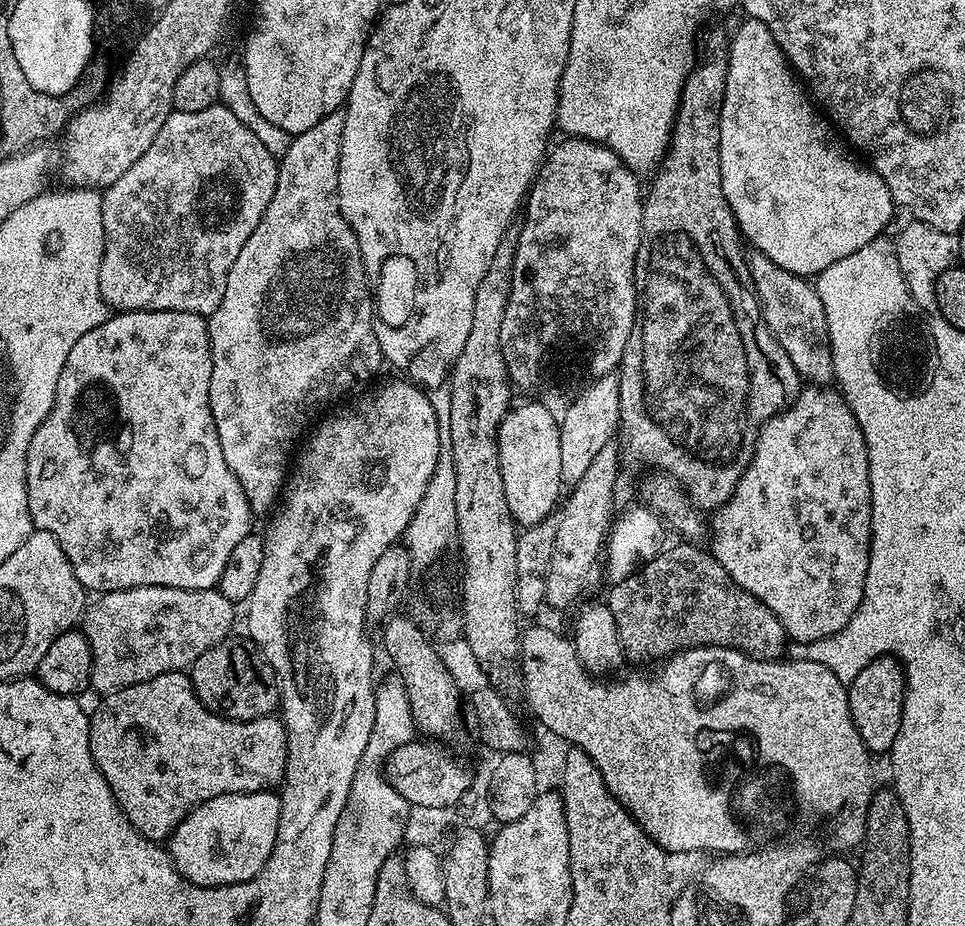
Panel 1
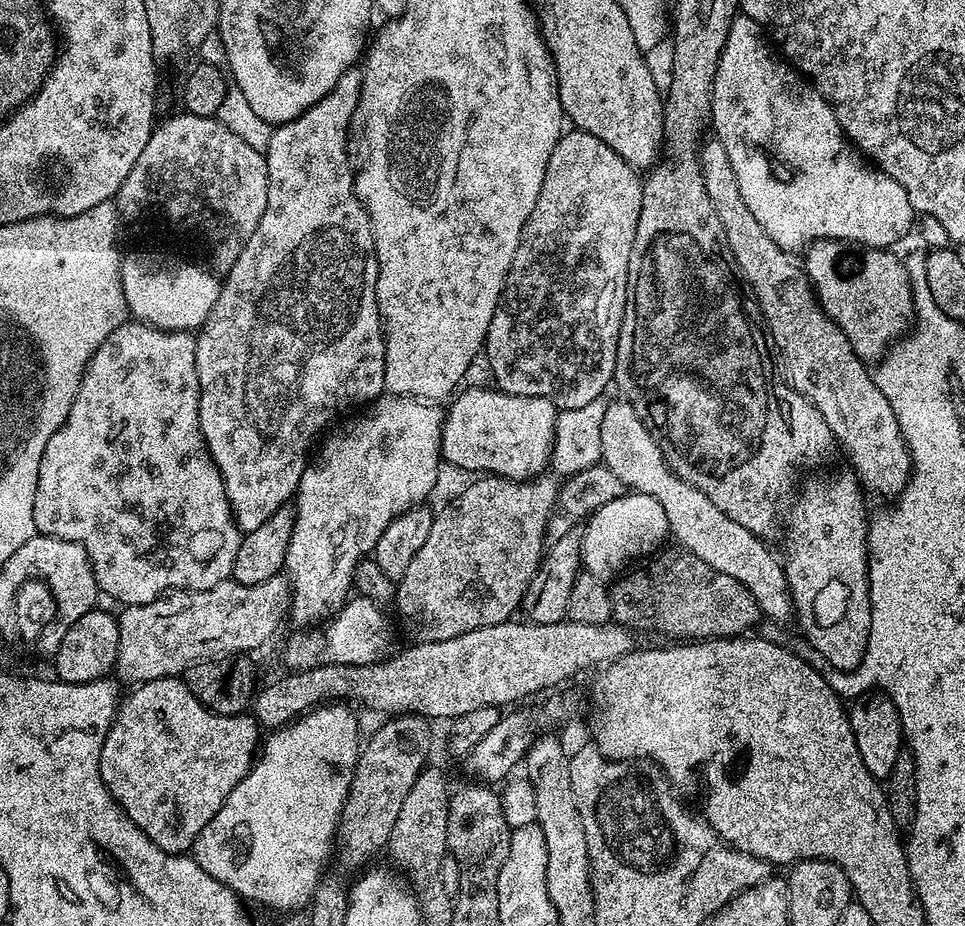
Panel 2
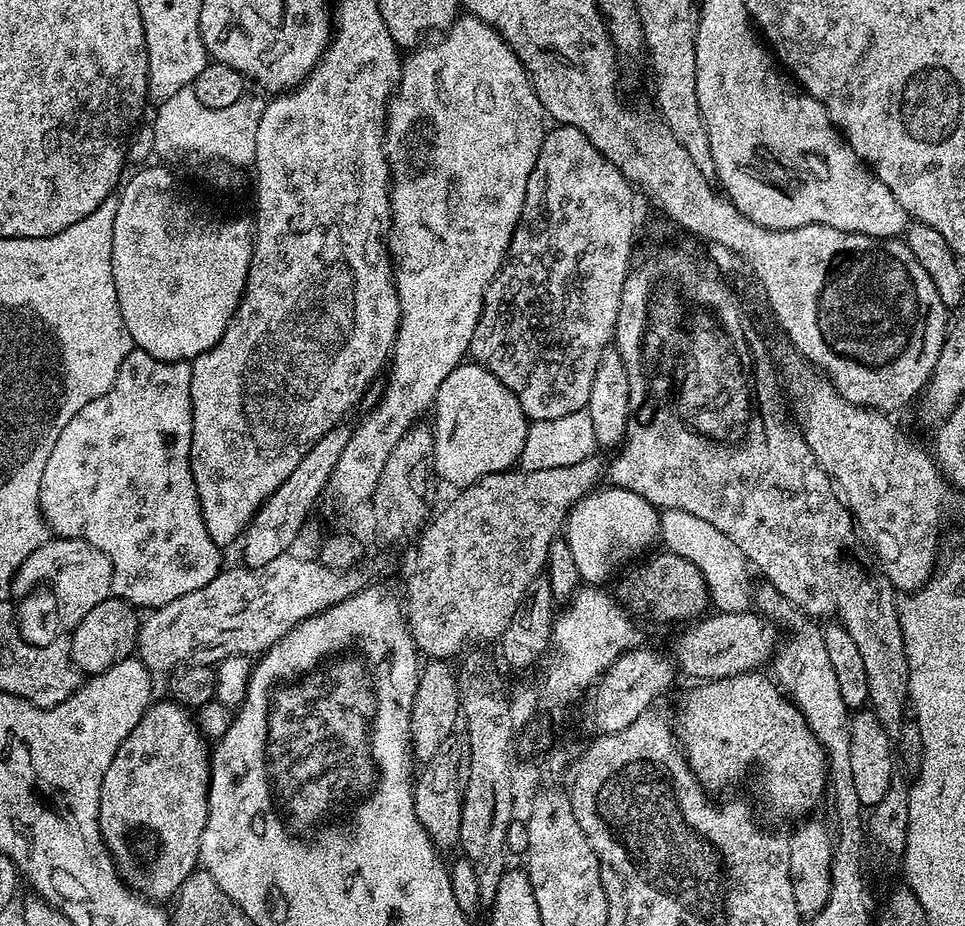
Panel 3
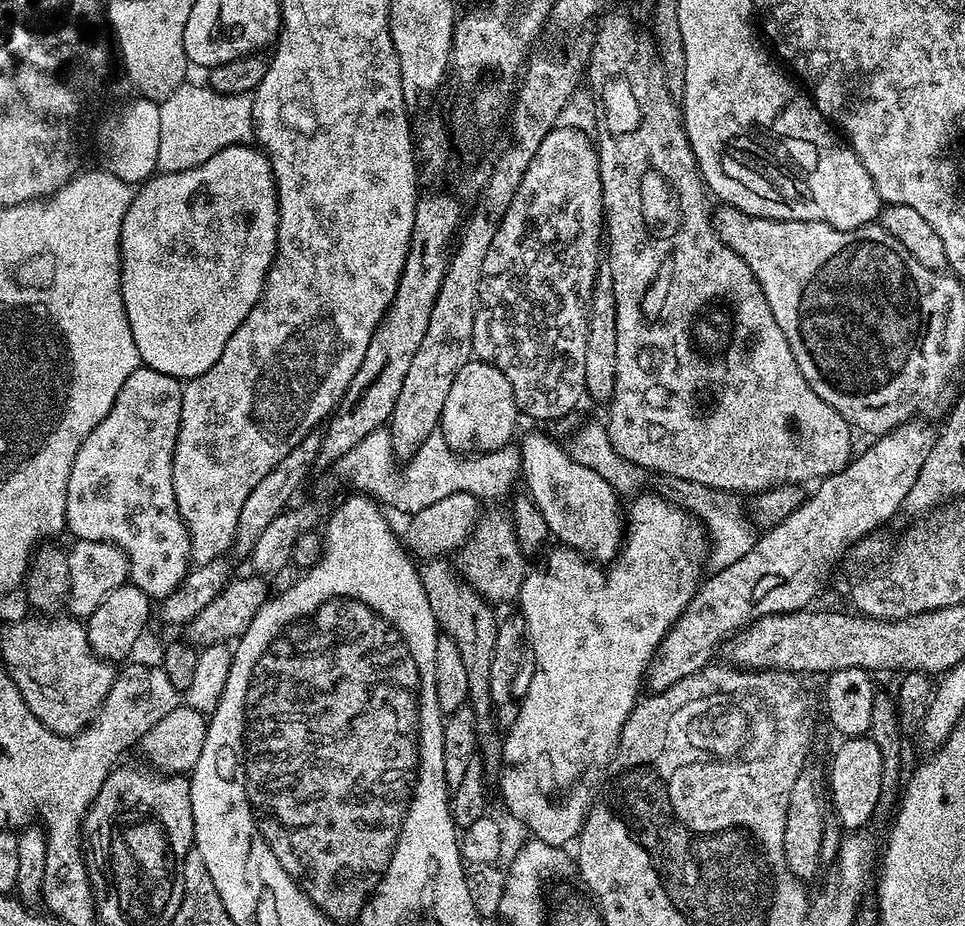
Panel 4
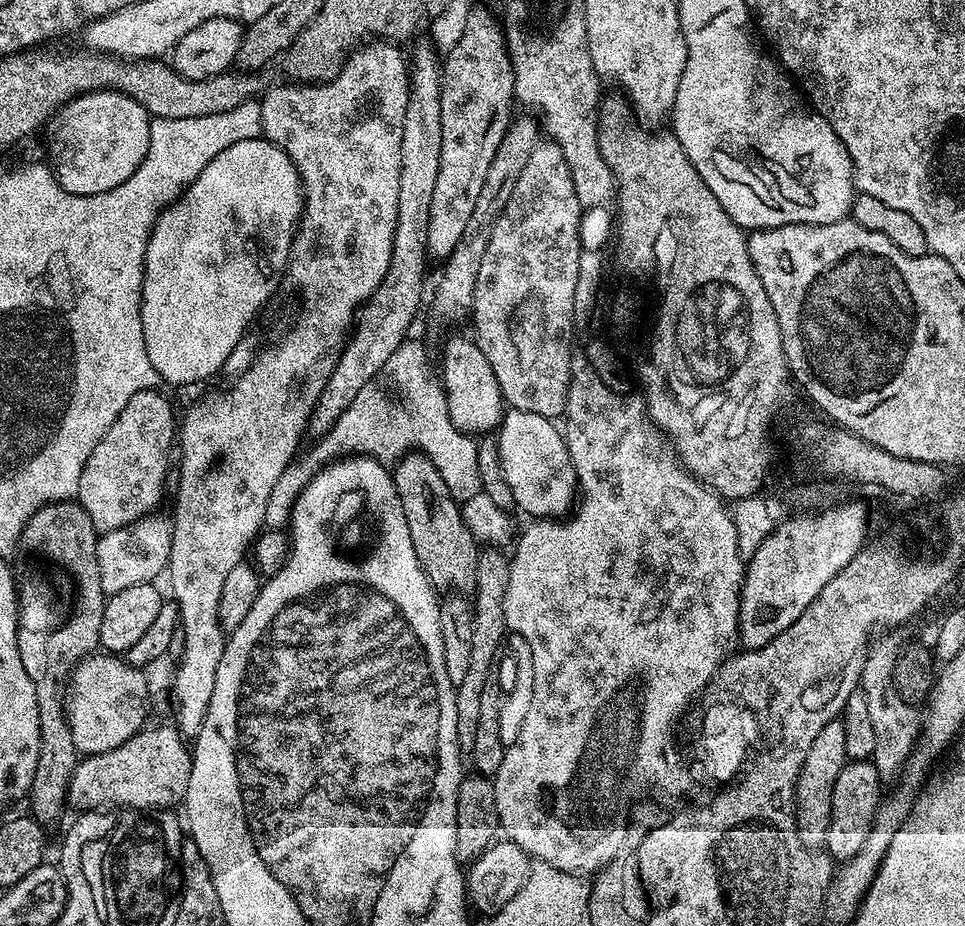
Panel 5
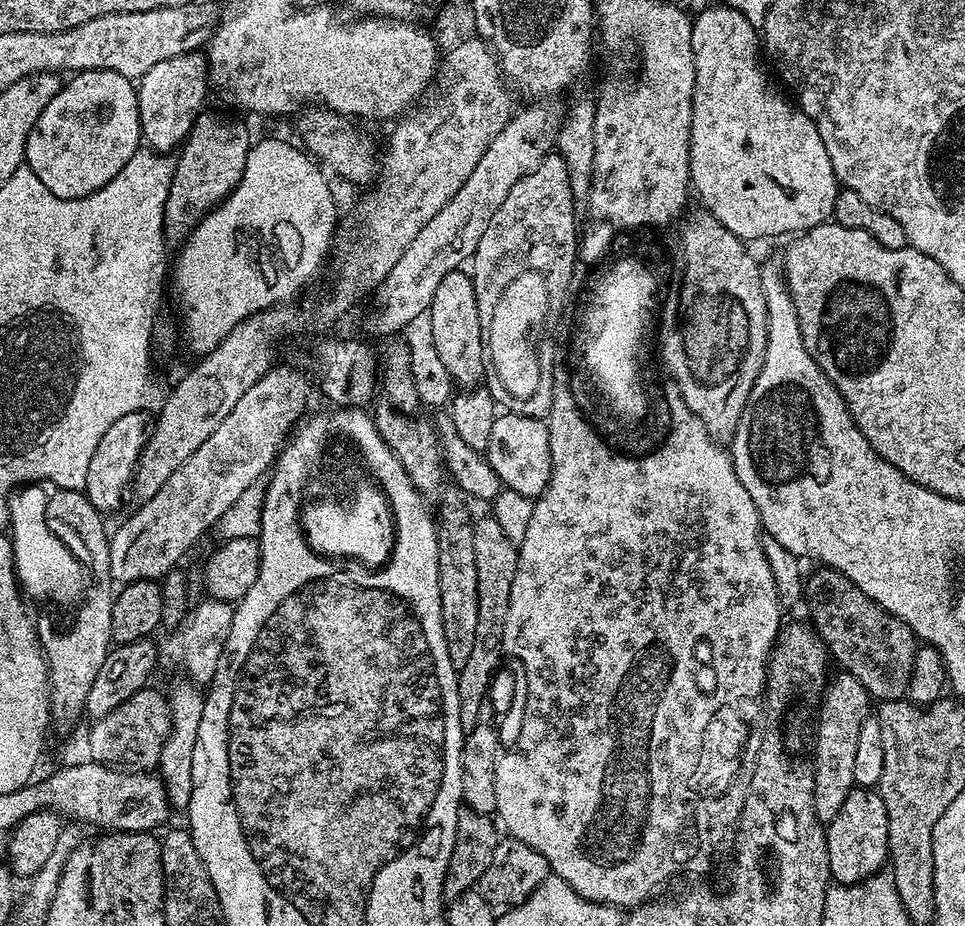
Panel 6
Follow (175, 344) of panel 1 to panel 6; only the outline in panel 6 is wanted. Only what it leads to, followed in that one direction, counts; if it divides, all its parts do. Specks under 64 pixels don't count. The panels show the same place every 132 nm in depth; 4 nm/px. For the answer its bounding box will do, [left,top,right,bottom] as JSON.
[82,412,150,514]

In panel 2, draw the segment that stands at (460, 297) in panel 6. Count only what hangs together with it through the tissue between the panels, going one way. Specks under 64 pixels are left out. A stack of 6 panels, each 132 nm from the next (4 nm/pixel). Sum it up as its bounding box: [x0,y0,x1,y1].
[440,386,556,481]

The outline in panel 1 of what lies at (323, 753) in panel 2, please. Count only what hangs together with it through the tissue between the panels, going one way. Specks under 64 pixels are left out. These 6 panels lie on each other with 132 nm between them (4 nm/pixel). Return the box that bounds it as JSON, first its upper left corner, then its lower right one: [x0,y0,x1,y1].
[166,791,280,888]

